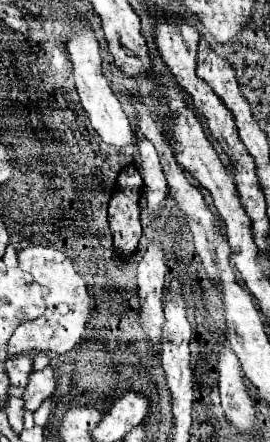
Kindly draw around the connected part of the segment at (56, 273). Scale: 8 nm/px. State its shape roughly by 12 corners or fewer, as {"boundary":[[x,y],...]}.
{"boundary":[[53,247],[19,251],[63,317],[63,353],[85,333],[91,299],[71,259]]}

